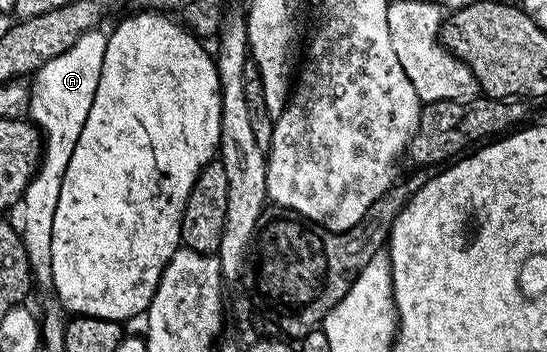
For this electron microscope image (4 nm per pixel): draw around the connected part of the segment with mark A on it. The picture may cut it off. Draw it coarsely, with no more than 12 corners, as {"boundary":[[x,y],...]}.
{"boundary":[[83,34],[35,73],[27,109],[43,137],[19,231],[48,285],[51,225],[91,114],[107,36]]}

